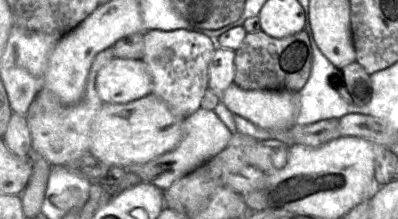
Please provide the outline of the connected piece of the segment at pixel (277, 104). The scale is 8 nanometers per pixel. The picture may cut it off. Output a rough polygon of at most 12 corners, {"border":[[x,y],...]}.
{"border":[[232,83],[221,101],[267,130],[288,129],[297,93],[243,90]]}

